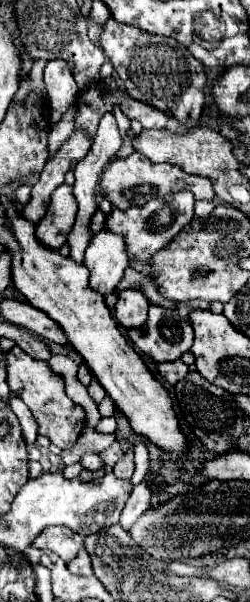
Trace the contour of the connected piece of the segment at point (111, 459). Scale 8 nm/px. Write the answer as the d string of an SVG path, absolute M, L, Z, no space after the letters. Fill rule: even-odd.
M114 442L108 450L102 450L102 452L98 452L98 454L100 454L102 462L104 462L104 464L108 464L108 466L114 466L114 464L124 456L120 442Z

